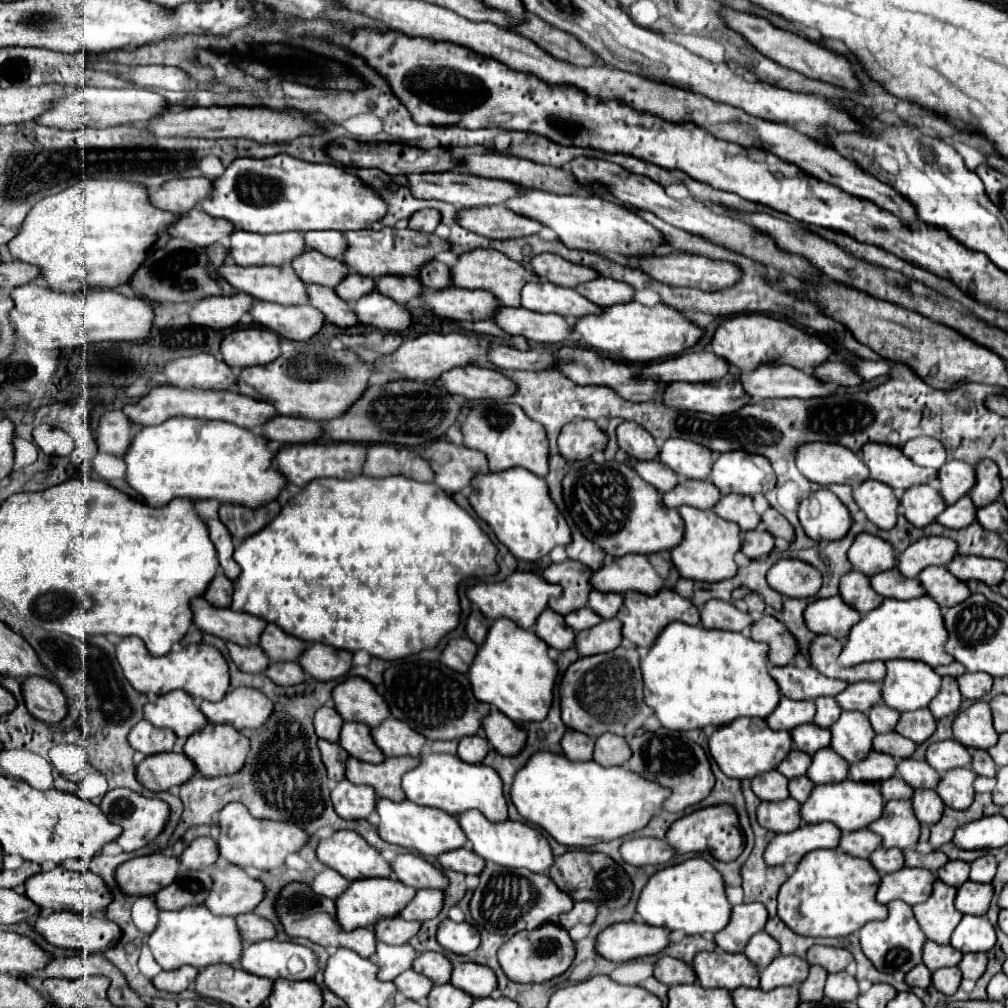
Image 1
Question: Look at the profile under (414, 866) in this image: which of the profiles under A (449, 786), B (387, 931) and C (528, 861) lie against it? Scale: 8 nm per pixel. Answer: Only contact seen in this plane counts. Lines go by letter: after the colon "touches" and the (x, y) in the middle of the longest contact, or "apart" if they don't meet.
A: apart
B: apart
C: apart

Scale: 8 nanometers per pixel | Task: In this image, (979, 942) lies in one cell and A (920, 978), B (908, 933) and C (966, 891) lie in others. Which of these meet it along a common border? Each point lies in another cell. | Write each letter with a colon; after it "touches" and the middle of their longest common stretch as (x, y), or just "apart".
A: apart
B: apart
C: touches (974, 914)

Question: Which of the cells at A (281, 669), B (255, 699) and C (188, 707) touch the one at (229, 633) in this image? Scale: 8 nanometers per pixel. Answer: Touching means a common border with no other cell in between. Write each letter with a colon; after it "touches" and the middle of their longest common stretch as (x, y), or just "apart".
A: apart
B: apart
C: apart

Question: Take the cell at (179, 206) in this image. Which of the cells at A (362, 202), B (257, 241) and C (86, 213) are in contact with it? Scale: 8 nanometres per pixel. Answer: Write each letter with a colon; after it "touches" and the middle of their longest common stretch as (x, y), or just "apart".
A: touches (206, 196)
B: apart
C: touches (159, 207)

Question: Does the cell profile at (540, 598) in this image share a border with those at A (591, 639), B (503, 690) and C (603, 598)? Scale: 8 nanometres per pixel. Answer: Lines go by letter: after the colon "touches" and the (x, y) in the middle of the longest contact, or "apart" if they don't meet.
A: apart
B: touches (512, 621)
C: apart

